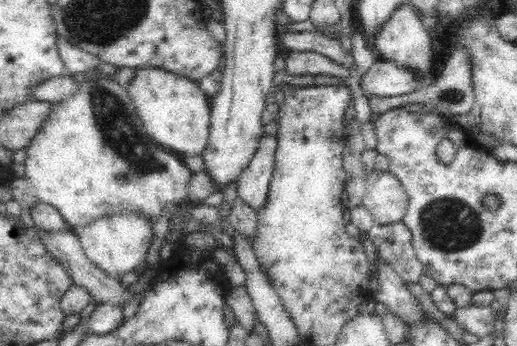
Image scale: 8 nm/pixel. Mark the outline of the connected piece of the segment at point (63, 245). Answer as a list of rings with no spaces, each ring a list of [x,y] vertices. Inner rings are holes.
[[[38,227],[35,229],[48,252],[68,271],[68,274],[73,278],[73,282],[78,286],[86,287],[90,297],[95,298],[98,303],[108,302],[123,306],[132,298],[133,294],[122,285],[119,278],[106,275],[102,269],[88,259],[79,241],[79,235],[76,235],[77,230],[69,227],[62,231],[46,231],[38,229]]]

